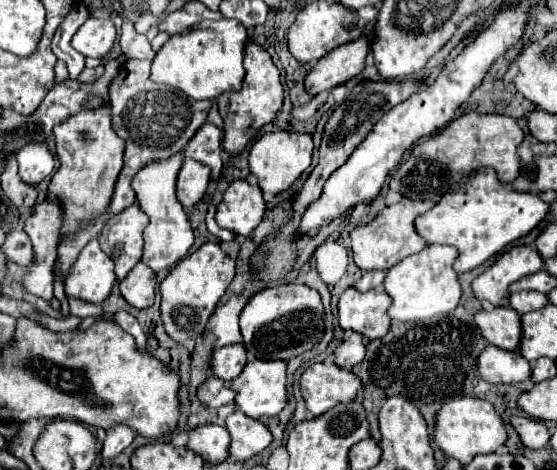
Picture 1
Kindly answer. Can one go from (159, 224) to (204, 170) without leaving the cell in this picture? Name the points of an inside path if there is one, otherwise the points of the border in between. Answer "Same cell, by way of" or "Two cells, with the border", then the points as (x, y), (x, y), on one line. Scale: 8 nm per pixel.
Two cells, with the border (184, 157), (183, 165), (180, 169), (177, 178), (177, 196), (180, 200), (180, 203), (187, 209)

